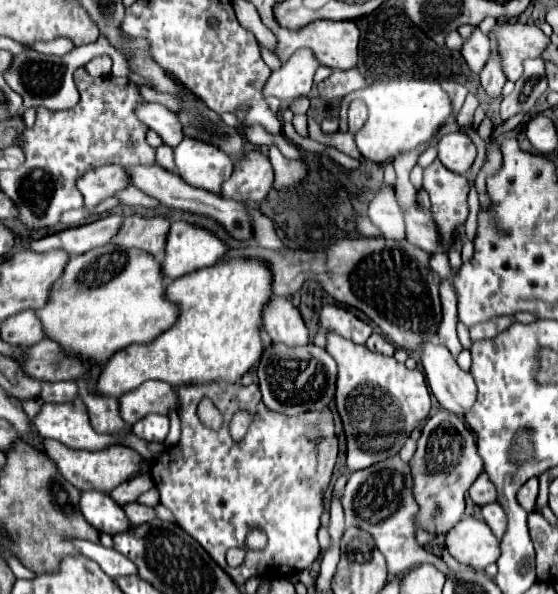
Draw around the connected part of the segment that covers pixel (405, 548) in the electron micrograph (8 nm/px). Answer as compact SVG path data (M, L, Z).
M400 456L378 462L366 470L352 472L352 476L346 484L346 490L342 494L346 526L358 526L374 536L378 550L388 560L388 574L392 578L406 574L410 568L414 568L418 564L432 564L446 578L450 578L452 572L446 566L446 562L416 542L414 516L418 514L418 504L414 500L412 486L414 484L412 484L412 476L410 476L410 466L406 462L402 462Z

